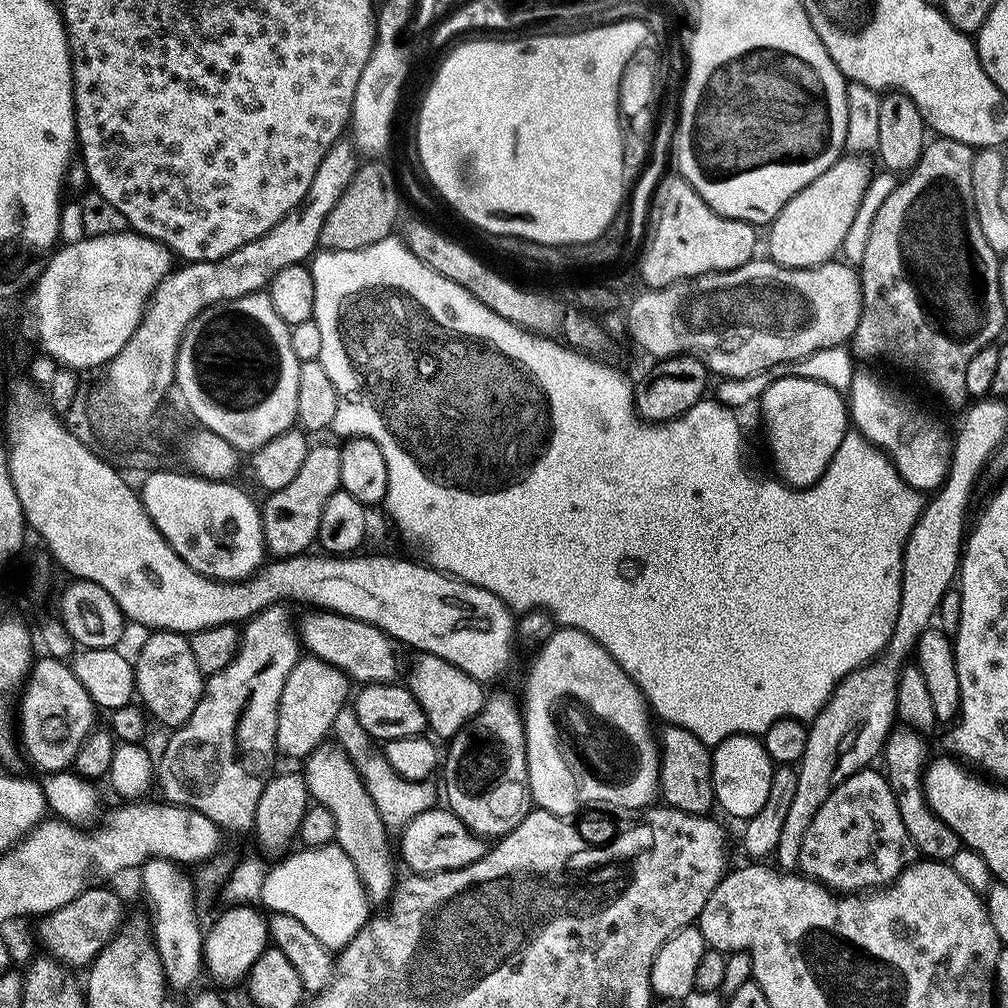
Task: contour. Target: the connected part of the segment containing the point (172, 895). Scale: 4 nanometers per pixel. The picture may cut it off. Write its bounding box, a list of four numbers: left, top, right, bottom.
[138,860,204,992]

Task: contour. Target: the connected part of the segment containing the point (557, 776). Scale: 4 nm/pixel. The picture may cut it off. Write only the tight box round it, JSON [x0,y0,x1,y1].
[522,627,660,818]

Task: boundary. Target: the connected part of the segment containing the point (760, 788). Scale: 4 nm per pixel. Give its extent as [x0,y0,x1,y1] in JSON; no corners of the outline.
[712,735,775,820]

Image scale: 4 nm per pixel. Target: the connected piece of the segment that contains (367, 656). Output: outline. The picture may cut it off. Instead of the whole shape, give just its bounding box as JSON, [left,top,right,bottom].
[298,611,400,685]

